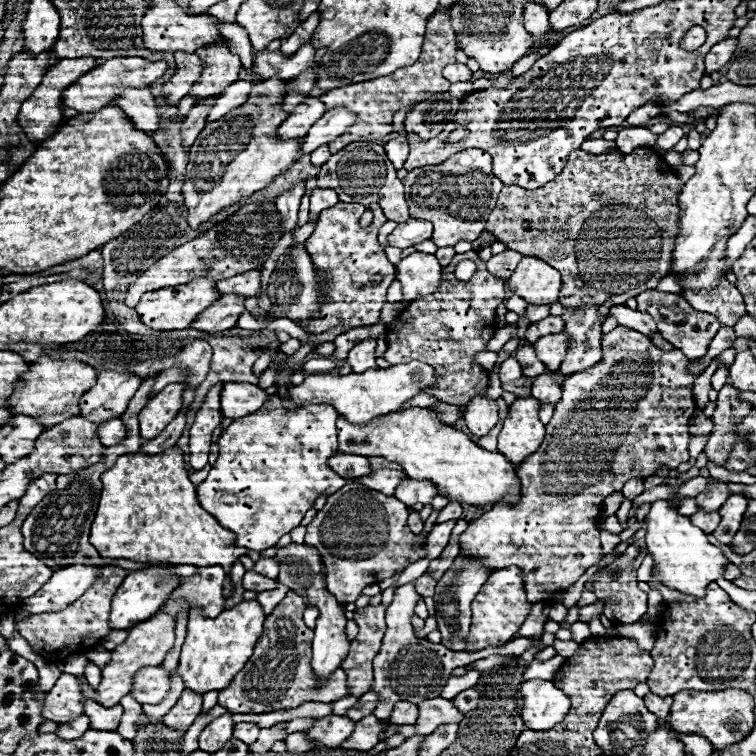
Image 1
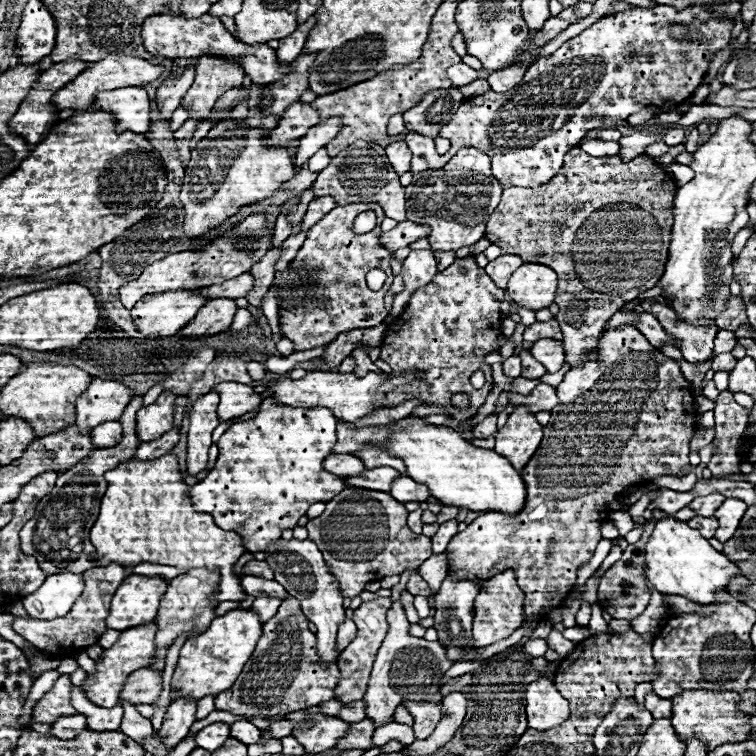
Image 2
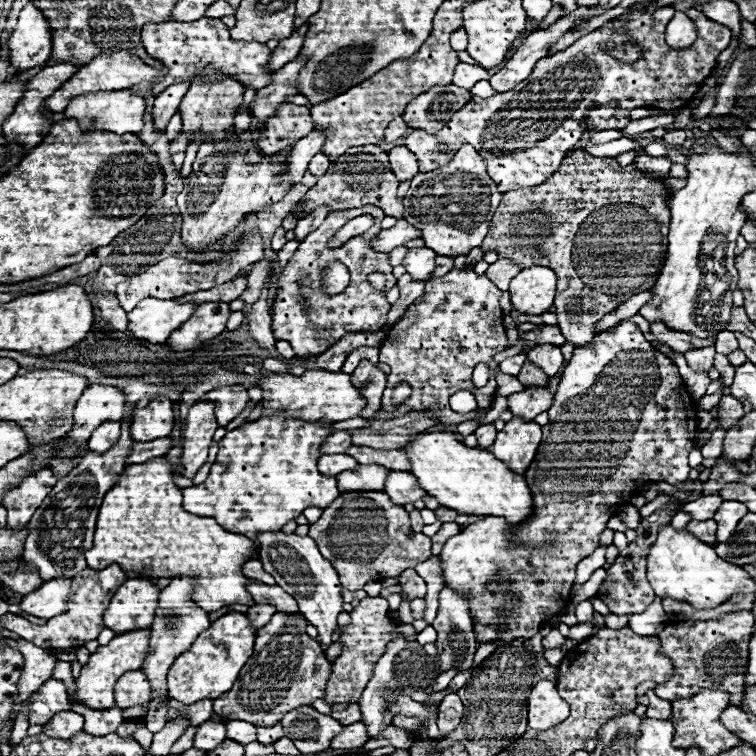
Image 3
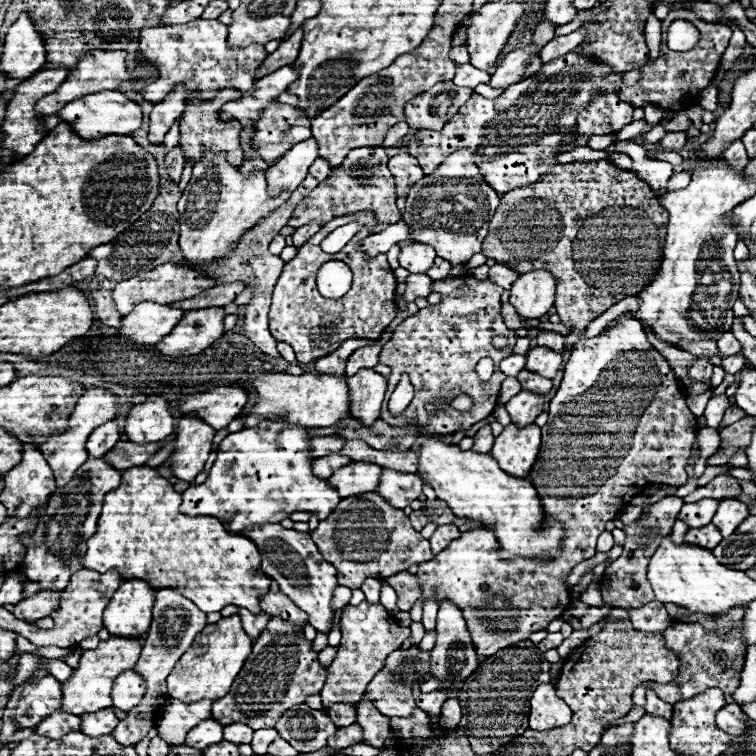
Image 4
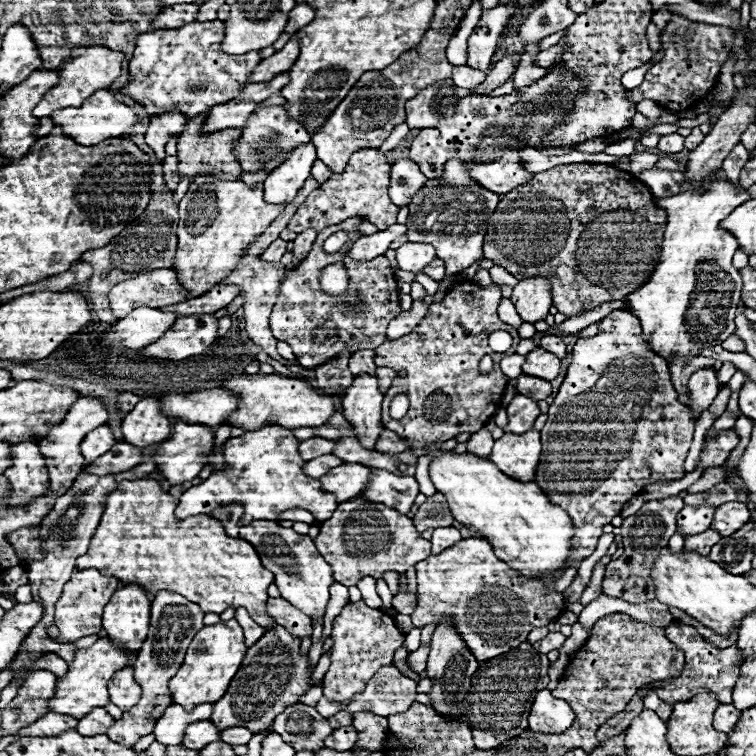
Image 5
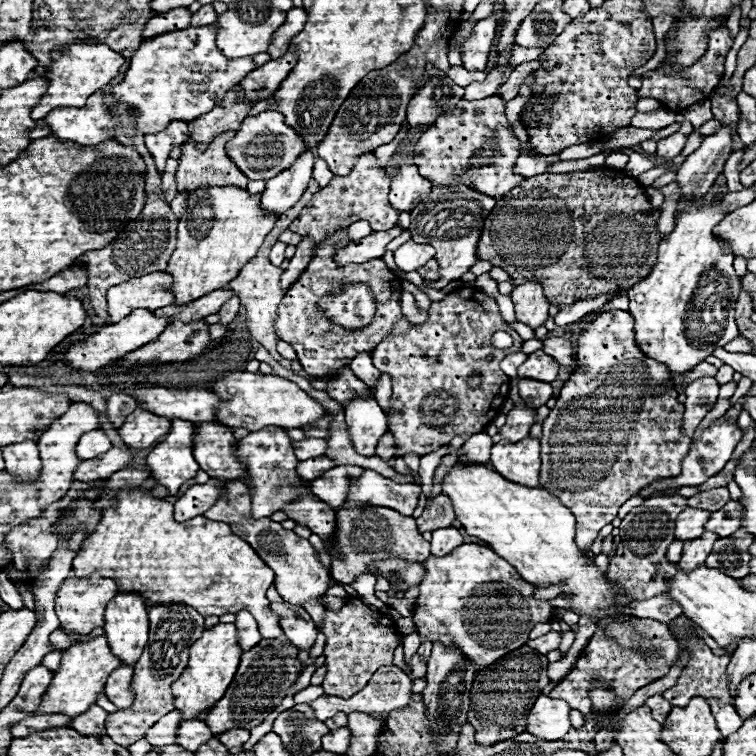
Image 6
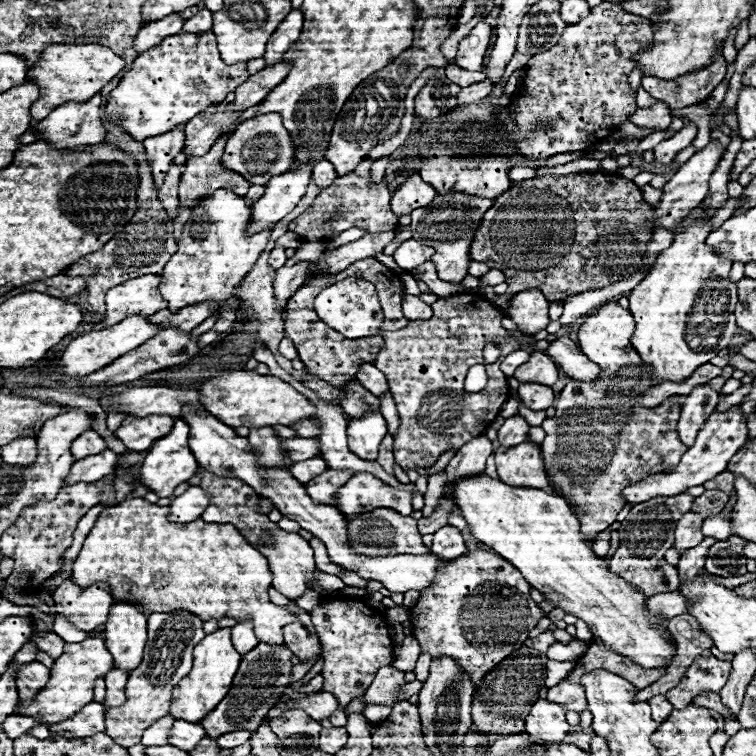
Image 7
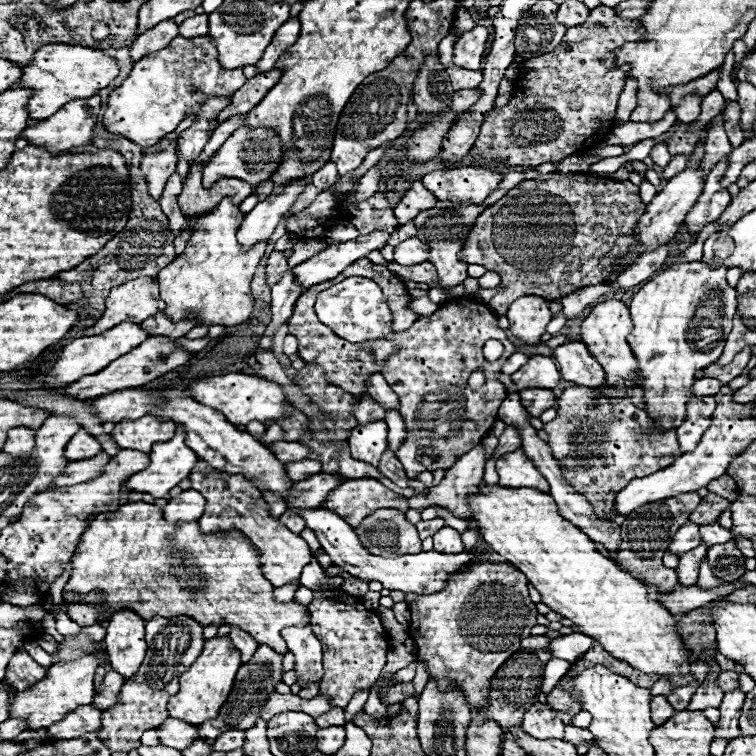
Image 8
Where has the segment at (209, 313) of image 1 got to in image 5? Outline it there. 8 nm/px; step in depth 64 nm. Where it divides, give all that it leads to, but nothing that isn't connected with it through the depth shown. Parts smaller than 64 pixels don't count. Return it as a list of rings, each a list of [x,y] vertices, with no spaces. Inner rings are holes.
[[[210,314],[192,318],[180,316],[160,340],[138,350],[138,354],[164,360],[186,360],[198,356],[216,340],[216,326],[218,320]]]

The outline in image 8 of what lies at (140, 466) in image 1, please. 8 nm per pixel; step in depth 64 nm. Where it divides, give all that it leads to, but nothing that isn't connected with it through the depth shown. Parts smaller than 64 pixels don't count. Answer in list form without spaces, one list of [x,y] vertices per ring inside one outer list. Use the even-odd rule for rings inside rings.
[[[130,502],[120,506],[116,512],[106,512],[94,518],[90,528],[82,534],[82,540],[76,546],[72,572],[64,586],[64,600],[68,602],[68,616],[80,626],[94,626],[100,622],[98,608],[86,606],[84,602],[76,602],[76,594],[88,594],[92,590],[100,590],[104,594],[104,612],[106,616],[116,610],[136,610],[144,620],[152,620],[156,616],[174,618],[176,614],[188,614],[188,618],[196,618],[200,626],[220,626],[230,624],[232,628],[240,628],[252,634],[256,642],[262,646],[272,646],[278,654],[286,654],[286,642],[280,632],[284,626],[306,626],[310,622],[308,610],[290,600],[286,604],[276,602],[274,586],[264,578],[258,554],[250,546],[250,542],[240,532],[222,534],[200,534],[198,522],[178,522],[170,524],[162,518],[162,508],[146,502]]]

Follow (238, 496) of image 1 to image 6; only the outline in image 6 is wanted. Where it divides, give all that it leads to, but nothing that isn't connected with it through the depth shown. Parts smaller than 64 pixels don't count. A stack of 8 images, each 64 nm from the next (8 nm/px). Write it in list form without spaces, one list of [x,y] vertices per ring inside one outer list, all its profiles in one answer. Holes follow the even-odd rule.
[[[266,426],[264,430],[250,432],[246,438],[242,438],[238,446],[238,458],[248,466],[248,474],[252,480],[252,486],[248,488],[252,490],[252,516],[254,518],[268,518],[274,512],[282,510],[286,504],[296,500],[298,490],[302,488],[310,492],[310,482],[300,480],[296,476],[294,468],[298,460],[294,456],[290,438],[278,426]],[[210,478],[206,484],[190,486],[174,504],[174,520],[186,522],[188,518],[202,516],[222,494],[224,488],[216,486],[216,478]],[[292,484],[296,484],[296,488],[292,488]]]

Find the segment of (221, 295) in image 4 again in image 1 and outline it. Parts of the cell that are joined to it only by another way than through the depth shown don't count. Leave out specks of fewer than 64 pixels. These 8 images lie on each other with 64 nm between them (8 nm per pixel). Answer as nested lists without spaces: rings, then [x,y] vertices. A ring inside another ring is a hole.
[[[250,270],[250,272],[216,282],[218,294],[244,294],[244,298],[256,296],[258,288],[260,288],[260,272],[258,270]]]

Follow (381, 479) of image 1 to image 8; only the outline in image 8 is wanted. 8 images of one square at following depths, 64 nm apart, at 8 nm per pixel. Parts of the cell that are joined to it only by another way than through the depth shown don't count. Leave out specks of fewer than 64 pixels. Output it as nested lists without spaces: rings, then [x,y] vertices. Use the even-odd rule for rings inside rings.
[[[314,474],[304,482],[294,482],[292,492],[288,492],[288,502],[292,506],[320,506],[326,500],[328,492],[340,486],[342,478],[332,474]]]

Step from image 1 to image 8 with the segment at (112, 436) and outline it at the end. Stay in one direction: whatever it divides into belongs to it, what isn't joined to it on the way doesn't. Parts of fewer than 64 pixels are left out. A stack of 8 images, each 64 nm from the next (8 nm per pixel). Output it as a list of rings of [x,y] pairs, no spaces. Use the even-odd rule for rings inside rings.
[[[78,430],[72,440],[68,442],[68,450],[64,450],[68,462],[76,460],[76,458],[94,458],[98,452],[102,452],[100,444],[96,442],[94,436],[86,434],[84,430]]]

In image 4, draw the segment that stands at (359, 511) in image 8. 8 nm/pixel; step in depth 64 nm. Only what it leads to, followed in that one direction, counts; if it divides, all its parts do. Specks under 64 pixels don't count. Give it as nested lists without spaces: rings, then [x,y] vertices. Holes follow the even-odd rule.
[[[382,470],[380,482],[374,490],[380,494],[390,506],[404,510],[422,494],[422,480],[416,474],[404,474],[396,470]]]

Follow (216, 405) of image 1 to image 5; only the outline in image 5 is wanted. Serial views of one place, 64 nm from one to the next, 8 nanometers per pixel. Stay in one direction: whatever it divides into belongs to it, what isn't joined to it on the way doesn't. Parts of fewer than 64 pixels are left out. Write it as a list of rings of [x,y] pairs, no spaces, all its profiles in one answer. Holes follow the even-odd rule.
[[[176,420],[170,438],[154,452],[156,470],[170,482],[170,486],[194,480],[202,470],[212,442],[212,430],[208,426]]]

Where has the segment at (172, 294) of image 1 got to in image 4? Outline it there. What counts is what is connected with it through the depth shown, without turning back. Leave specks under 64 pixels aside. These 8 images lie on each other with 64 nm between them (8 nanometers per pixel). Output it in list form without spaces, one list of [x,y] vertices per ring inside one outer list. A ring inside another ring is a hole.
[[[140,302],[122,318],[118,336],[134,344],[156,344],[180,322],[182,316],[184,312],[176,308],[156,302]]]

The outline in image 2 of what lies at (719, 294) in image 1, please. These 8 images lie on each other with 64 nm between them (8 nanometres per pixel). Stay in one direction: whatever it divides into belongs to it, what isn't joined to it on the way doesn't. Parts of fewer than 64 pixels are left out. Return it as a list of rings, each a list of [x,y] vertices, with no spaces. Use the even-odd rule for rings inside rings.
[[[730,296],[728,306],[726,306],[726,310],[722,312],[722,316],[716,320],[716,324],[718,324],[718,328],[730,330],[730,332],[734,332],[734,330],[738,330],[740,326],[748,324],[744,302],[742,302],[740,298],[732,298],[732,296]]]

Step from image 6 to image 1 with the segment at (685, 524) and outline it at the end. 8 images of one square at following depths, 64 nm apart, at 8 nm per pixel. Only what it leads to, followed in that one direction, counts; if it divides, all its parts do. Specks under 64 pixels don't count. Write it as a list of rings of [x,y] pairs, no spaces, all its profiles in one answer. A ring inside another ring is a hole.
[[[716,480],[716,484],[712,484],[708,488],[708,492],[696,496],[696,504],[698,504],[700,510],[712,512],[712,510],[718,510],[724,504],[724,498],[728,498],[728,486],[726,486],[726,482]]]

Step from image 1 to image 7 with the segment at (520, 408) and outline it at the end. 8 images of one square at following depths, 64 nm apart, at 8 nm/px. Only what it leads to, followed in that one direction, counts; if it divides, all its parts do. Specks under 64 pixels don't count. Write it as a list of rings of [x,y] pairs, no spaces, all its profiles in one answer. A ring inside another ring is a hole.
[[[522,442],[508,450],[498,448],[496,468],[500,480],[510,486],[540,486],[540,490],[548,488],[540,448],[534,442]]]

